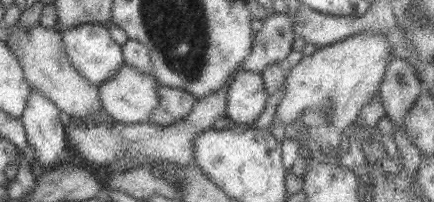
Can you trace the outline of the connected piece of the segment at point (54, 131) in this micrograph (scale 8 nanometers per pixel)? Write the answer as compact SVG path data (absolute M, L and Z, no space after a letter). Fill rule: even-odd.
M30 89L19 118L27 148L35 161L46 170L53 168L51 165L57 163L65 150L66 131L58 115L59 109L52 101Z

